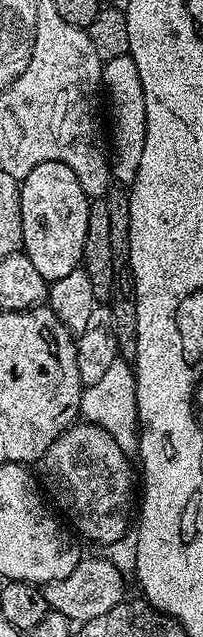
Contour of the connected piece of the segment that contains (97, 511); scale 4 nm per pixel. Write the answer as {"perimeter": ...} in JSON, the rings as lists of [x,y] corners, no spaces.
{"perimeter":[[[76,423],[66,429],[52,443],[49,451],[39,458],[38,480],[46,496],[55,500],[54,508],[66,518],[69,525],[71,520],[70,528],[76,534],[79,532],[81,536],[100,541],[103,545],[111,545],[126,535],[127,524],[133,521],[131,492],[137,489],[137,473],[132,458],[130,461],[127,456],[124,449],[101,427]]]}

